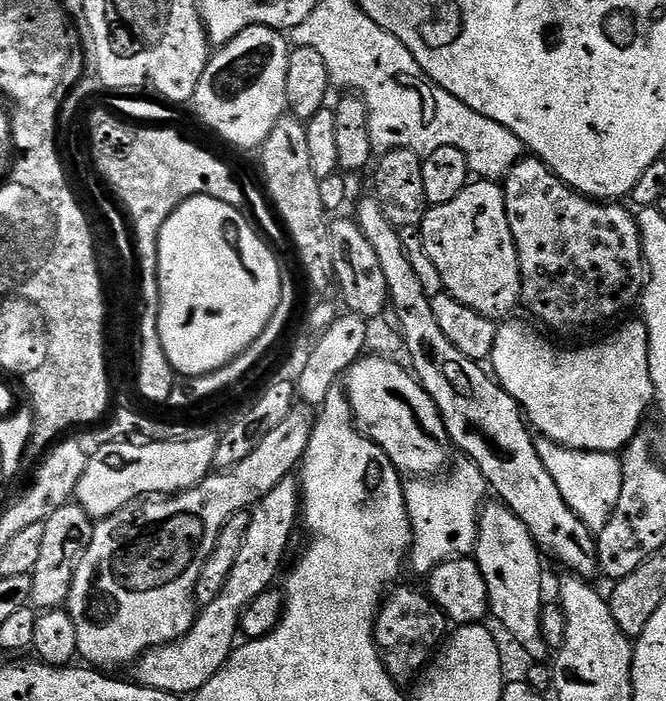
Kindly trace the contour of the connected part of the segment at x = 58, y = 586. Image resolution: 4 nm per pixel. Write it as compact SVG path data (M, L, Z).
M75 502L63 504L54 514L50 514L43 522L42 546L38 549L38 562L31 572L32 599L31 607L37 610L45 608L62 608L67 605L70 586L74 582L74 574L84 551L92 541L94 521Z

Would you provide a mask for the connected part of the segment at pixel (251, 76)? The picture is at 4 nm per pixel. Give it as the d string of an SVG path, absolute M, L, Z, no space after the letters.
M251 24L246 30L242 30L229 44L221 44L211 53L206 70L202 74L202 78L198 82L198 90L192 95L190 104L191 107L196 107L196 116L209 128L212 132L217 132L222 139L228 144L233 144L236 148L254 148L259 149L267 138L270 137L270 132L273 130L275 123L283 118L288 112L288 103L286 102L286 66L288 65L288 53L290 51L290 44L287 39L284 40L279 31L274 28L267 28L265 24Z

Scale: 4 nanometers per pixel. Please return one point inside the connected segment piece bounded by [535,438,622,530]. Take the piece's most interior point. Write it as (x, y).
(589, 482)

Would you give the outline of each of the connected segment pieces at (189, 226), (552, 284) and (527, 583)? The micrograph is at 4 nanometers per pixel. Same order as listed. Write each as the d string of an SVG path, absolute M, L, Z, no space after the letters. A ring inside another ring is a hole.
M212 197L183 200L160 227L158 270L160 313L158 334L173 373L185 376L210 374L242 354L266 330L280 301L280 264L268 244L252 229L239 208Z
M521 158L502 181L504 197L506 198L506 218L510 218L510 234L514 234L514 246L518 250L518 262L520 263L520 298L523 307L528 307L532 316L537 316L545 329L553 328L556 332L584 332L587 328L596 328L615 316L620 316L628 307L639 301L644 292L646 279L646 265L644 263L644 247L640 237L640 228L636 225L636 216L628 213L620 202L601 202L593 200L590 196L583 196L581 192L575 192L570 185L562 181L544 165L541 160L535 158Z
M488 502L480 509L480 525L476 535L476 550L474 559L481 568L482 578L486 582L486 594L488 595L488 611L491 619L494 618L506 631L512 635L516 644L524 647L524 652L529 656L529 661L544 662L549 658L550 649L547 642L542 638L542 610L544 599L542 590L546 586L544 580L544 564L540 548L534 542L530 530L526 530L524 523L517 518L511 509L501 502Z

